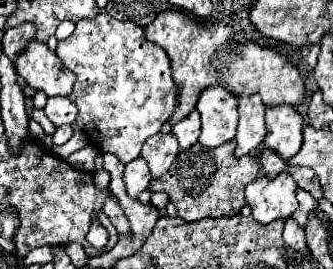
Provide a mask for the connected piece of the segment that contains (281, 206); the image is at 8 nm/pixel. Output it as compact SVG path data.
M279 173L275 179L259 175L245 187L245 199L257 223L271 223L275 219L291 217L297 207L295 193L297 183L287 173Z

